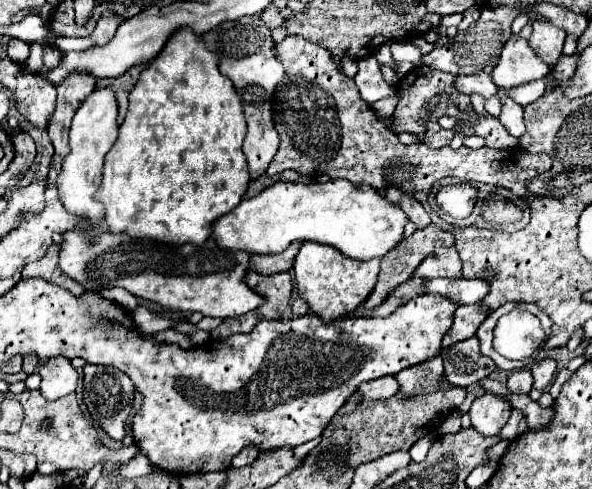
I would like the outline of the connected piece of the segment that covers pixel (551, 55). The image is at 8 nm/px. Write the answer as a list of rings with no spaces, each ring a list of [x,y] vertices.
[[[535,21],[532,33],[528,39],[529,45],[549,65],[555,65],[561,59],[561,49],[565,41],[565,31],[555,27],[553,23]]]

